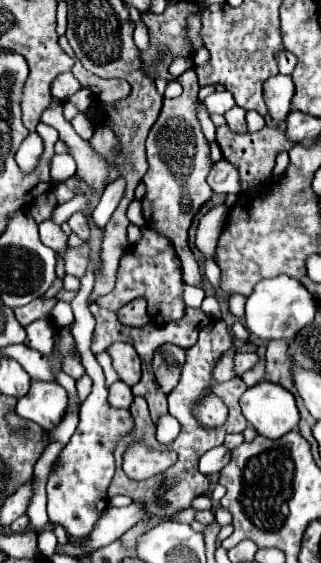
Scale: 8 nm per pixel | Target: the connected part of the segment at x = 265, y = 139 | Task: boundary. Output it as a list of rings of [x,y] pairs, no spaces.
[[[221,126],[221,128],[217,128],[217,144],[219,144],[225,160],[229,160],[239,170],[241,186],[245,190],[255,190],[263,184],[267,184],[271,180],[271,170],[275,166],[275,156],[281,150],[289,150],[293,146],[293,142],[287,140],[283,130],[271,128],[271,126],[265,126],[259,132],[251,132],[251,134],[235,134],[227,126]]]

